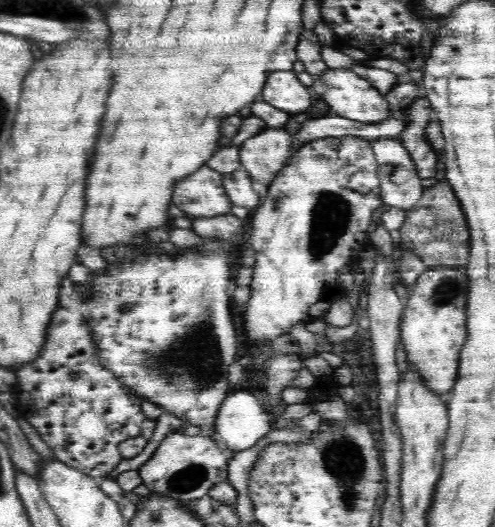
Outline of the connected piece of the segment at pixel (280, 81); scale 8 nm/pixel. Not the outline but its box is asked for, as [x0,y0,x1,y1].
[260,71,312,116]

